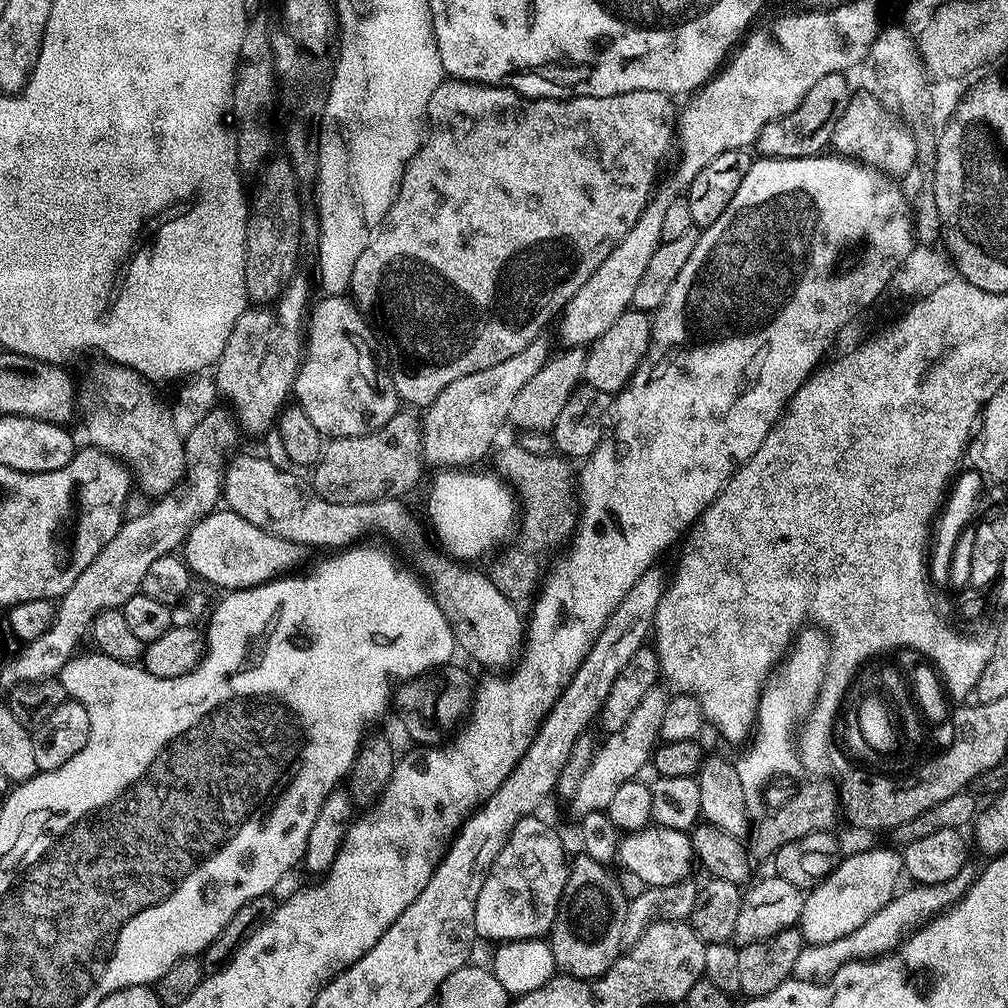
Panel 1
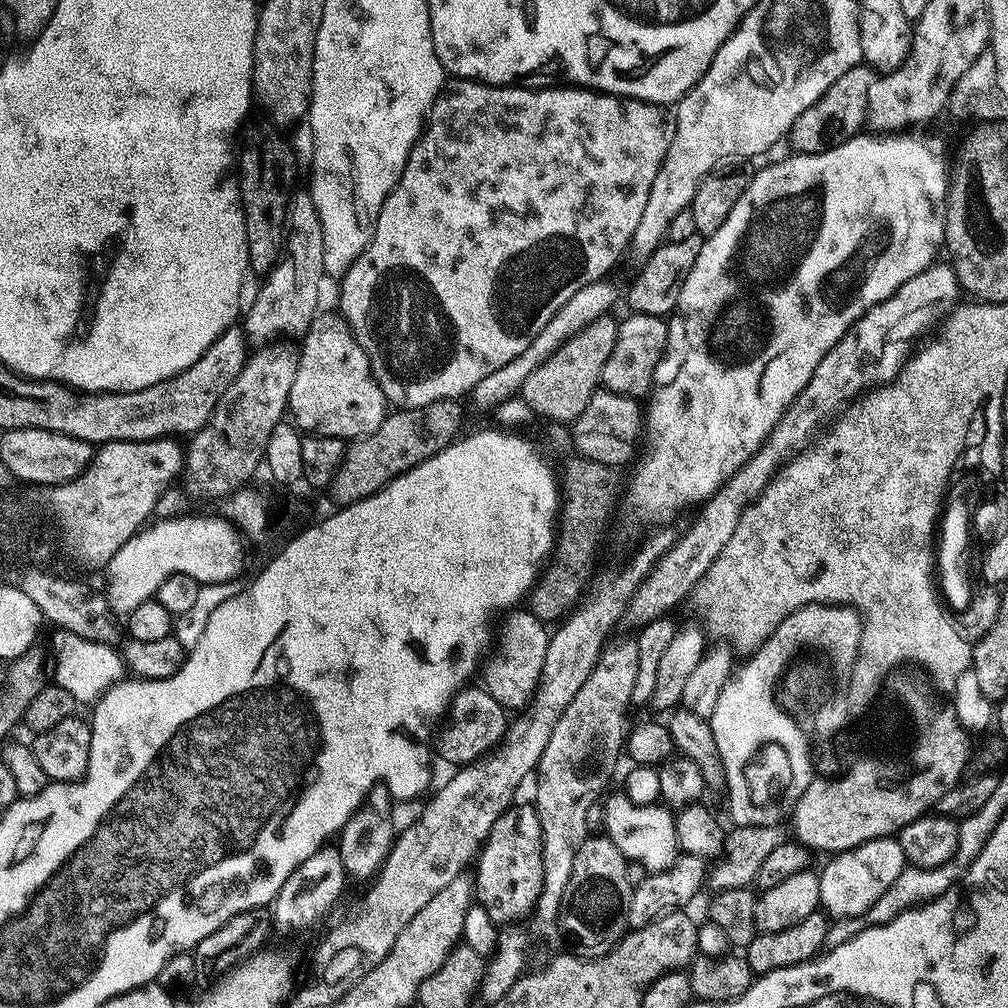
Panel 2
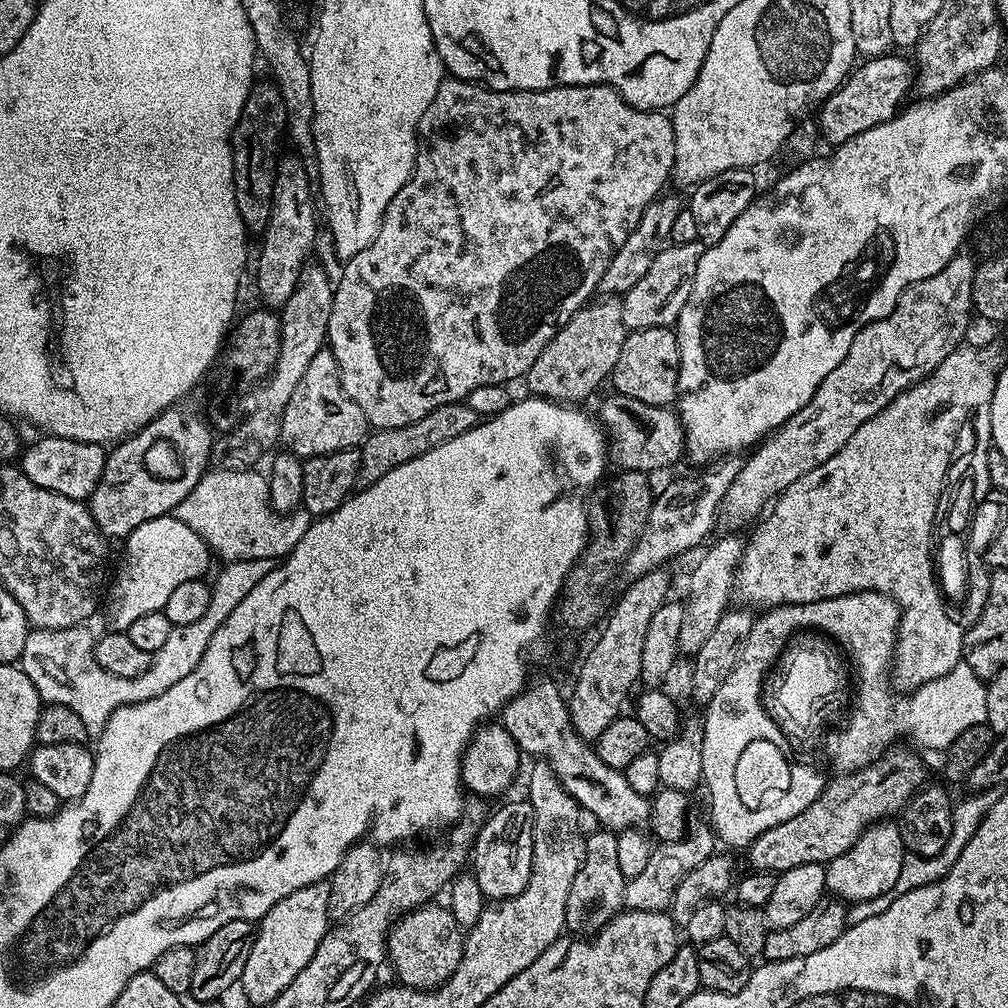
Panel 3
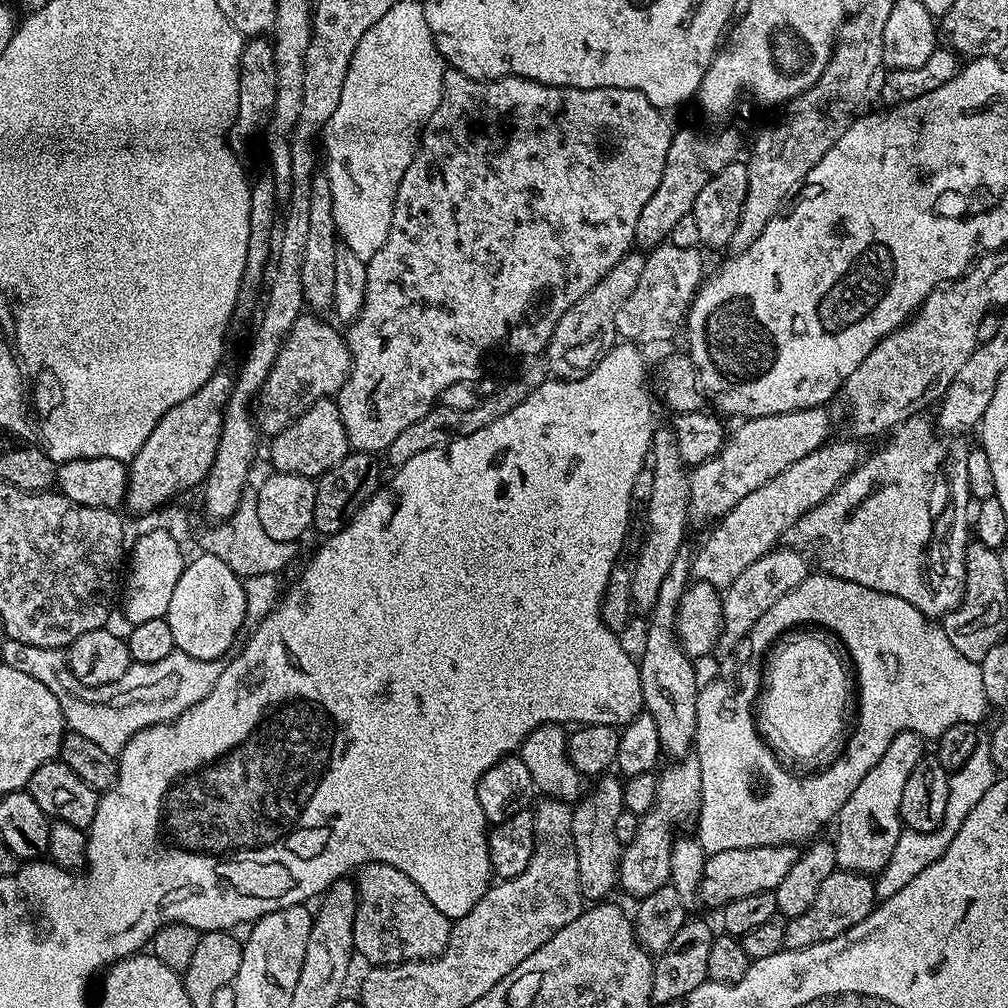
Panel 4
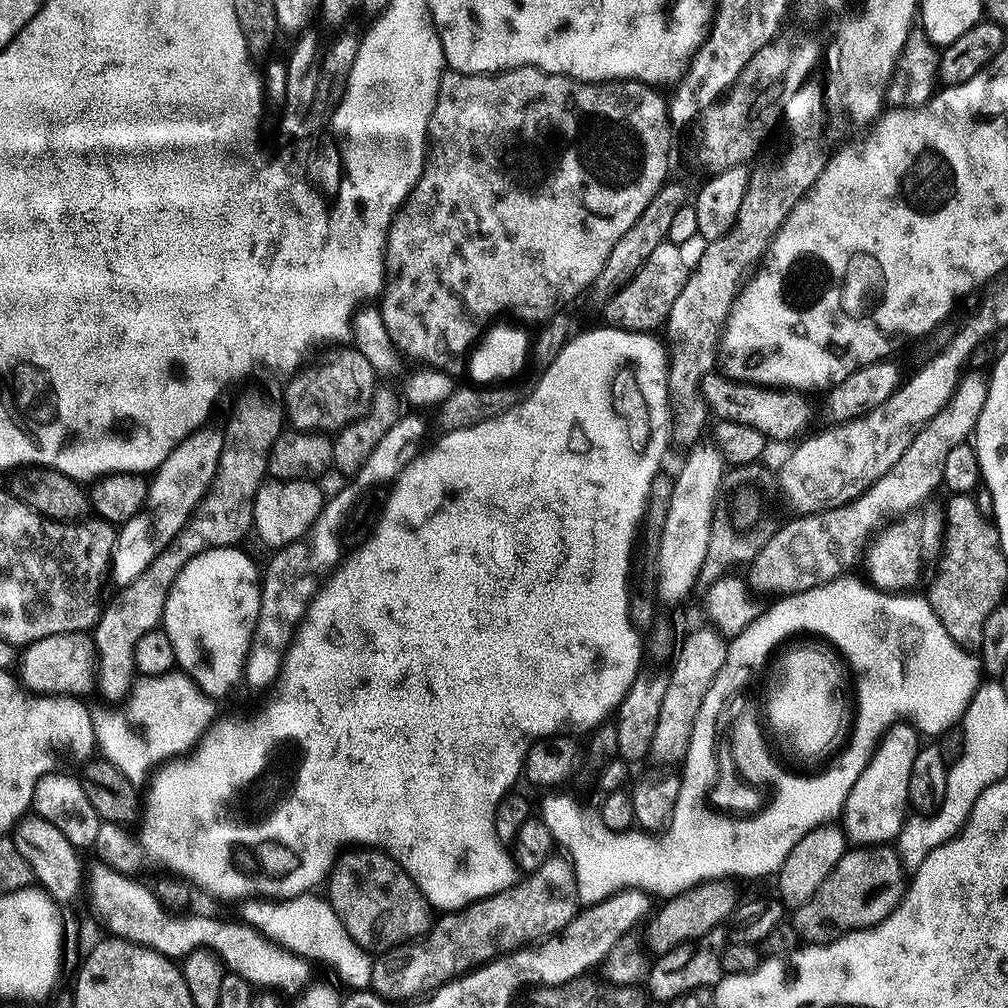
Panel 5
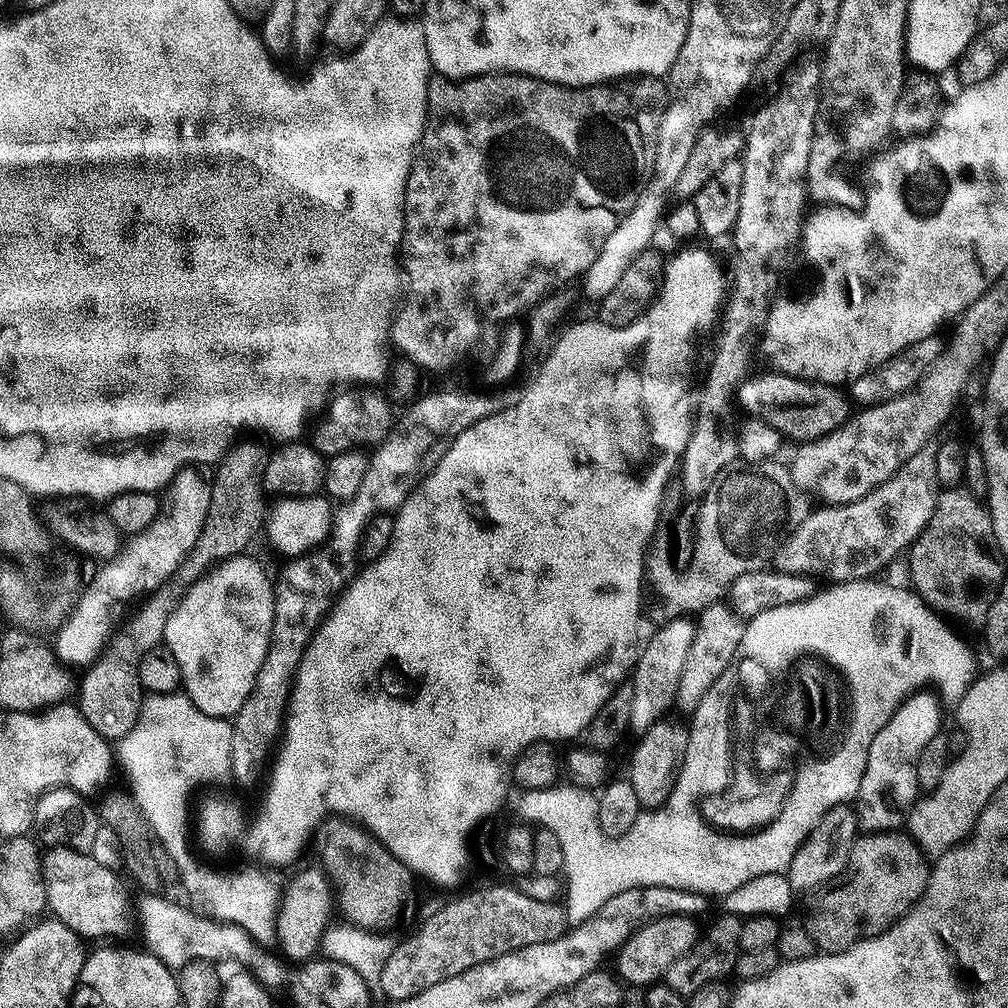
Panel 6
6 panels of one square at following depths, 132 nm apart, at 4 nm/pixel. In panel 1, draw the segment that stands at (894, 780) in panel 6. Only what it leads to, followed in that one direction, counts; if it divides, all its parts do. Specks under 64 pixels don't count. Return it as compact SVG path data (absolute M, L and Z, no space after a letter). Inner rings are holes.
M868 848L853 856L845 855L840 865L805 895L798 925L805 941L810 944L834 942L834 938L846 938L846 934L858 930L866 918L874 918L896 895L896 879L903 872L904 861L897 849L895 852L892 848Z

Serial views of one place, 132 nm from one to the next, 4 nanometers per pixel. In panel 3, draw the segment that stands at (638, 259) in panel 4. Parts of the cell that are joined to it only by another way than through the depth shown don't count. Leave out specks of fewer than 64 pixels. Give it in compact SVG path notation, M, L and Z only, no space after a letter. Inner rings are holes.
M604 294L599 298L578 309L570 322L550 338L546 350L534 358L534 366L530 366L526 377L533 397L576 406L584 402L580 400L594 395L600 383L611 377L614 362L618 362L618 354L622 354L622 342L629 331L622 322L621 297Z

